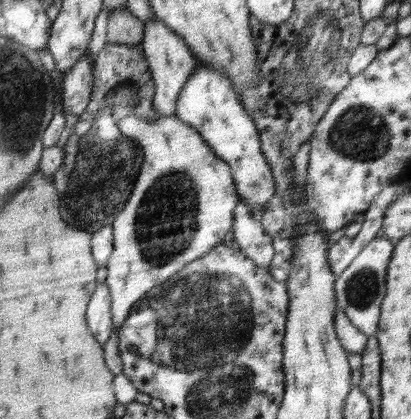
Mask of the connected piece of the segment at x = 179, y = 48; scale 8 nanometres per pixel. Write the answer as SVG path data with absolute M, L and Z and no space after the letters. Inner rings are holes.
M157 17L145 23L143 41L140 46L143 48L155 87L154 110L159 115L173 116L175 108L177 108L177 98L179 98L185 82L189 81L189 76L195 72L198 61L193 57L193 52L185 40L179 34L175 34L171 28L165 26Z

